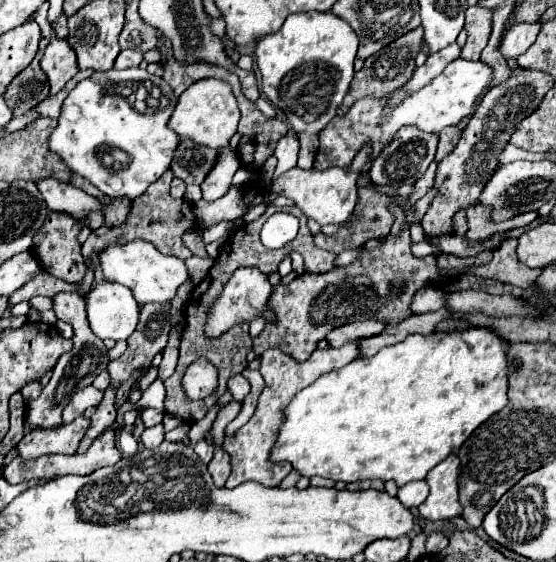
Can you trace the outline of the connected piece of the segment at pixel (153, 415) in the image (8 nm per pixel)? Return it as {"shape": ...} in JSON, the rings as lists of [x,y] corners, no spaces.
{"shape":[[[144,408],[144,410],[140,410],[140,420],[144,422],[146,428],[160,424],[160,422],[162,422],[162,416],[164,416],[164,414],[158,412],[158,410],[154,410],[154,408]]]}

